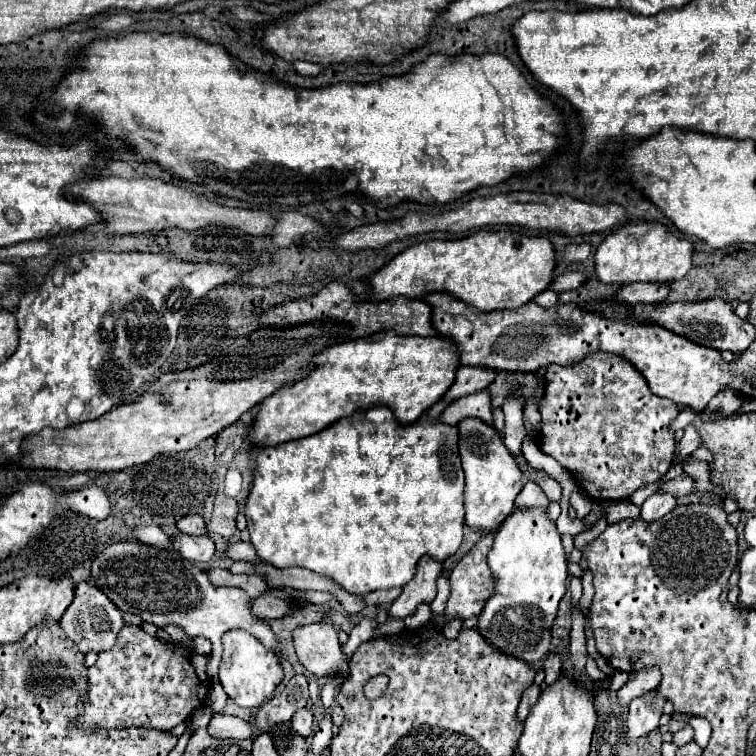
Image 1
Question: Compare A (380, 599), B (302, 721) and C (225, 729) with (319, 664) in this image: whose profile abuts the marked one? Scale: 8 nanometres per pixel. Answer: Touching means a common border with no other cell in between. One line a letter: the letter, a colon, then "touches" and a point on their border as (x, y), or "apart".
A: apart
B: apart
C: apart

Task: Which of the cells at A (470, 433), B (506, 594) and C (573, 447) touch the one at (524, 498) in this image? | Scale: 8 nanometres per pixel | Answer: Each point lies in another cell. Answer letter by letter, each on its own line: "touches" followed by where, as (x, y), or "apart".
A: touches (518, 494)
B: touches (529, 507)
C: apart

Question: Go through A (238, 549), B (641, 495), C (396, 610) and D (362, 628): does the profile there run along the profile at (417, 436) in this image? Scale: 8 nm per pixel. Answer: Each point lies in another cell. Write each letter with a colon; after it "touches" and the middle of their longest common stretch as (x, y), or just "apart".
A: touches (255, 550)
B: apart
C: touches (416, 566)
D: apart

